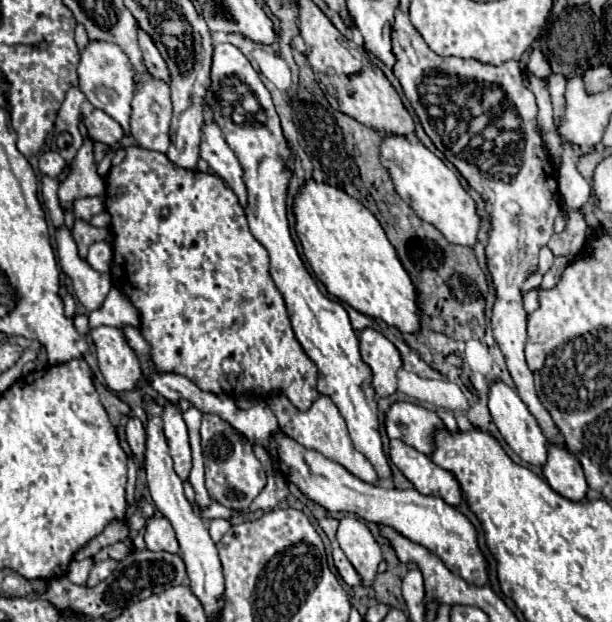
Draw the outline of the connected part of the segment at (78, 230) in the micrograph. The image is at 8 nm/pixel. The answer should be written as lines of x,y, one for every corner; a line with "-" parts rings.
76,220
74,230
72,230
72,238
78,244
78,256
82,260
86,260
86,254
88,254
90,244
100,242
100,240
106,240
106,234
108,234
106,228
96,228
96,226
84,224
82,220

